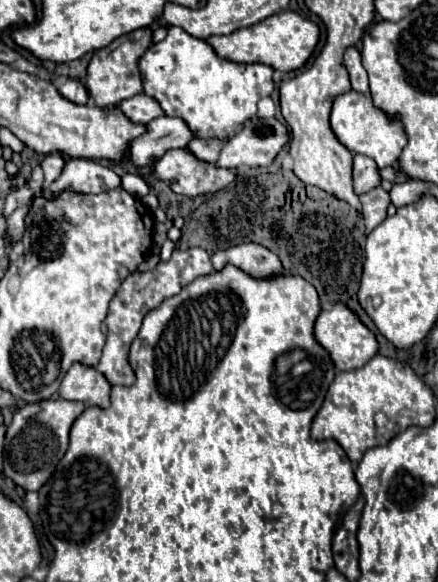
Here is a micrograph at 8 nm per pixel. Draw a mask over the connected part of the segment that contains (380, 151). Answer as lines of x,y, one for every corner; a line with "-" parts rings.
348,91
340,97
334,99
334,107
330,113
330,127
336,135
336,139
350,151
350,153
360,153
376,161
378,169
394,165
408,143
408,137
404,133
404,127
398,119
390,121
384,111
376,109
372,105
370,95
362,95
356,91

